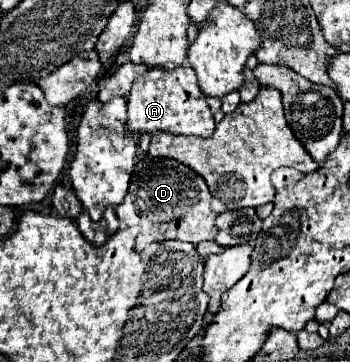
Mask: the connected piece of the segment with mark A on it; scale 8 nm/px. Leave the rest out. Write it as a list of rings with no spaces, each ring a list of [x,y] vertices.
[[[191,66],[177,70],[147,70],[133,84],[127,100],[127,128],[135,134],[169,132],[175,136],[201,136],[209,138],[215,130],[213,114],[207,106],[207,96],[201,92],[197,74]]]

